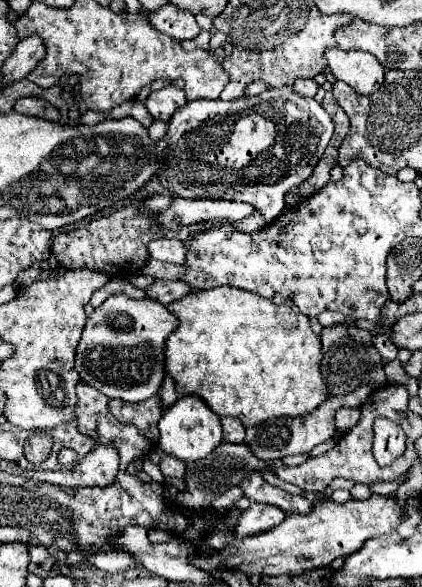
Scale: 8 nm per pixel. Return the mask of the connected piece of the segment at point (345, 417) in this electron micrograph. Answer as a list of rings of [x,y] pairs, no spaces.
[[[340,408],[340,410],[336,412],[336,416],[334,416],[338,432],[350,430],[350,428],[358,422],[358,418],[360,418],[360,410],[358,410],[358,408]]]

